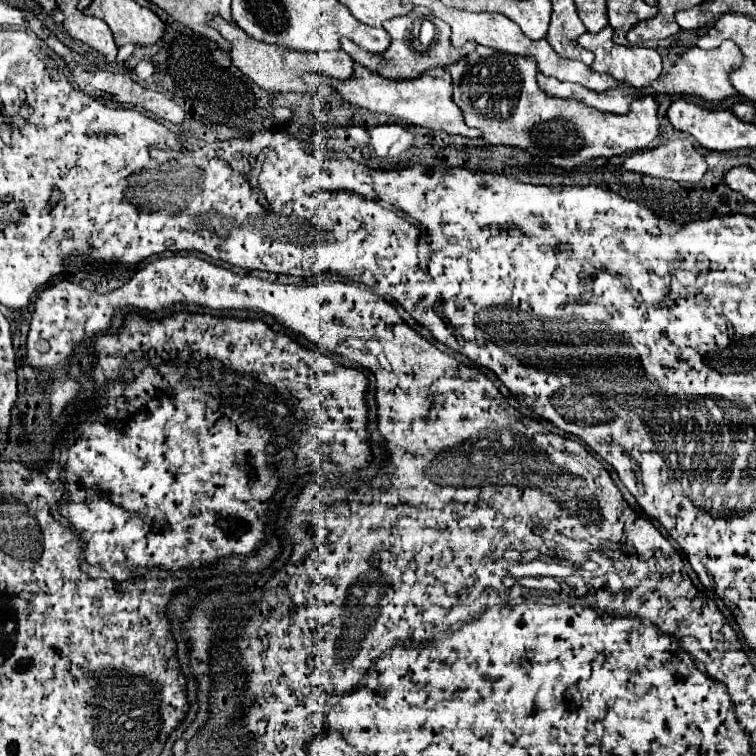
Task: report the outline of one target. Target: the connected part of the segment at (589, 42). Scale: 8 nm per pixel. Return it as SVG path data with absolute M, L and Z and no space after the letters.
M606 26L602 32L598 34L590 34L586 32L578 44L590 52L594 52L594 64L590 66L594 72L598 74L608 74L624 84L630 84L630 86L636 86L636 88L646 88L650 86L662 72L662 60L660 60L660 54L652 48L642 48L642 46L618 46L612 42L612 28Z

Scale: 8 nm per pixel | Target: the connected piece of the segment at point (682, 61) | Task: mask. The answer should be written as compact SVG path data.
M730 40L722 42L718 48L714 50L700 50L700 48L690 48L686 54L682 54L678 58L678 62L674 64L674 68L662 76L658 82L652 84L652 88L658 94L676 94L676 96L694 96L694 98L702 98L704 102L708 102L710 106L718 106L722 104L726 98L730 96L738 96L736 88L730 84L730 74L740 68L744 54L740 48L736 48Z

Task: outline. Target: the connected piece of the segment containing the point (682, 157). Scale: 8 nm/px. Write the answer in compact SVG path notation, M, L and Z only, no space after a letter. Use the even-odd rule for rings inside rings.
M678 138L628 156L622 168L674 182L698 182L708 170L708 164L690 140Z

